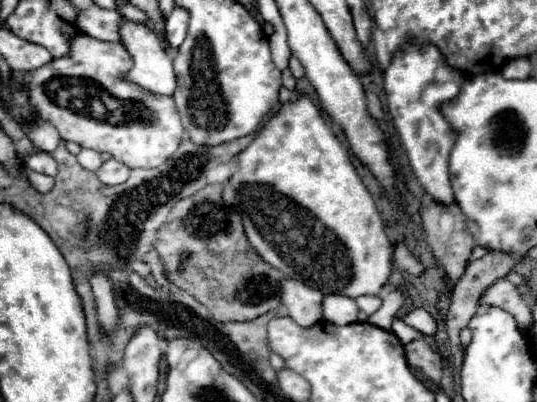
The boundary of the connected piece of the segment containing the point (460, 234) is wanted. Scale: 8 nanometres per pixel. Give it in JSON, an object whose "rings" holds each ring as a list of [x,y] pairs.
{"rings":[[[432,200],[428,206],[420,208],[420,216],[422,216],[424,232],[426,232],[426,242],[432,248],[436,260],[440,262],[440,266],[444,268],[444,272],[448,276],[448,282],[446,282],[448,288],[454,288],[454,284],[462,276],[462,272],[464,272],[464,268],[468,264],[468,258],[470,258],[470,254],[474,250],[474,240],[472,240],[472,236],[468,232],[464,214],[460,212],[456,202],[440,204],[440,202]]]}

